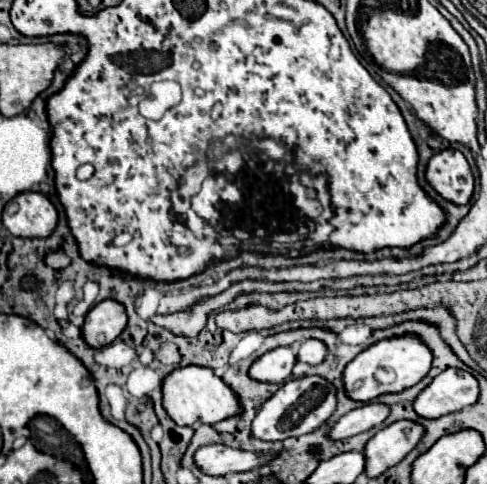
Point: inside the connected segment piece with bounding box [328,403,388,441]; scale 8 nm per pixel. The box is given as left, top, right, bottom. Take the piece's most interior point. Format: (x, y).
(372, 414)

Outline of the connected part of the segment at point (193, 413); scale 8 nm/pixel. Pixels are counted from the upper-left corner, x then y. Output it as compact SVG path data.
M196 365L174 369L172 373L168 373L164 377L164 381L162 381L162 405L168 413L168 417L176 425L188 425L188 427L192 427L196 421L218 423L226 417L240 413L240 405L238 405L236 395L232 393L232 389L228 385L224 385L222 379L212 373L212 369L196 367Z

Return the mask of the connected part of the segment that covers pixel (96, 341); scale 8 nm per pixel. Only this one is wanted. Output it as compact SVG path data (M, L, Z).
M106 299L98 303L92 311L88 311L84 325L82 325L82 337L92 349L100 349L110 345L126 327L126 311L124 305L118 301Z

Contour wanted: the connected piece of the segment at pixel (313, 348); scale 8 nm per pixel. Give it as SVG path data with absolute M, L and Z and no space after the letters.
M308 339L300 345L300 349L296 353L296 361L308 363L308 365L318 365L324 361L324 355L326 355L324 343L320 343L316 339Z

